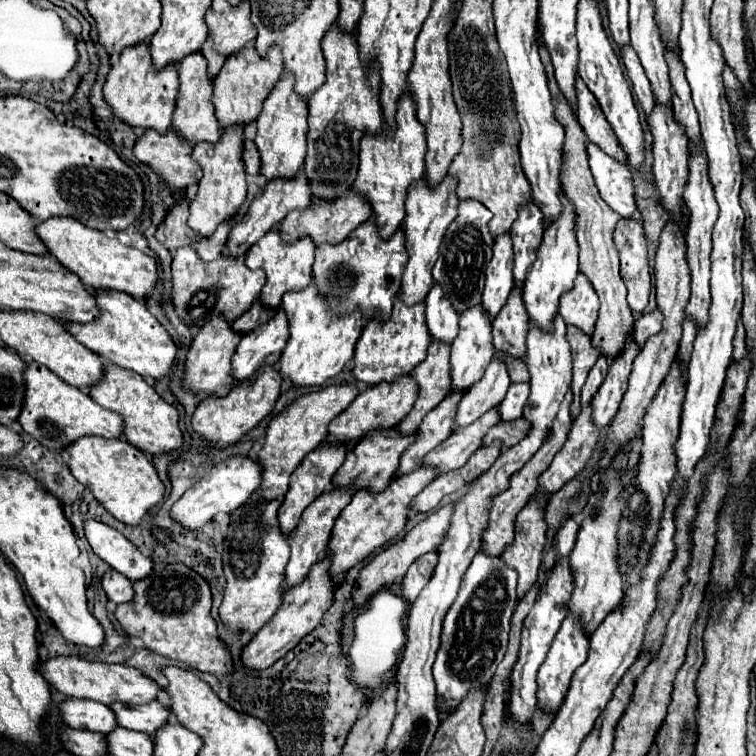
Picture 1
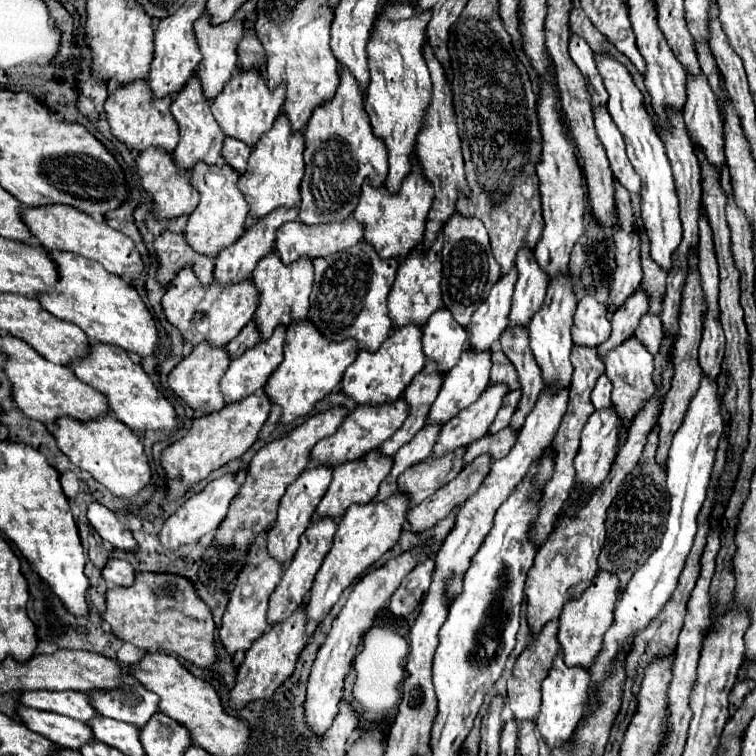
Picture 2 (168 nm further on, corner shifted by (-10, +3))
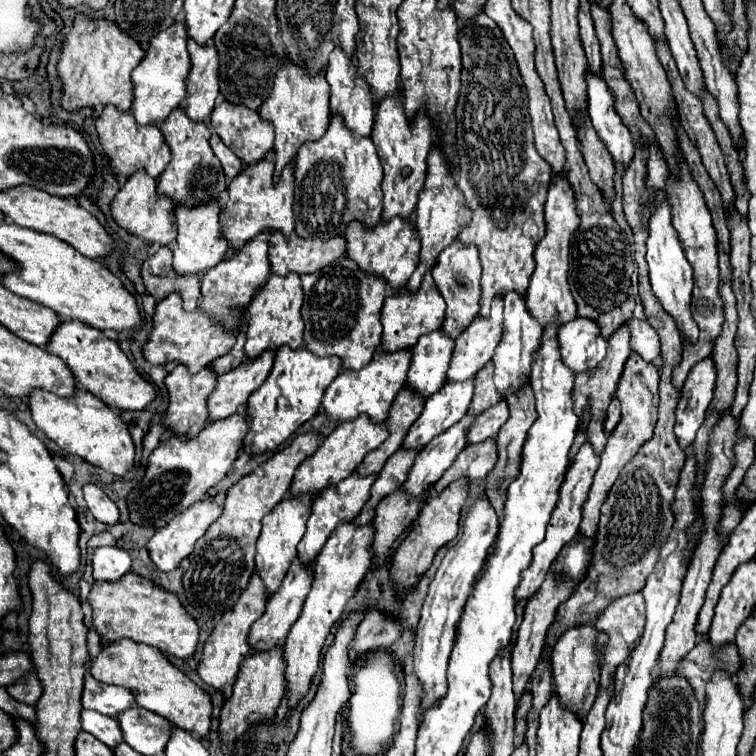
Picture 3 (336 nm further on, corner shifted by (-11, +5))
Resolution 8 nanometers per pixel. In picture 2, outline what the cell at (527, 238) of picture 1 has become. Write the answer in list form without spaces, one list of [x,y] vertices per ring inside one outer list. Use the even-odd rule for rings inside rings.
[[[521,246],[515,266],[519,270],[519,280],[515,284],[509,324],[527,326],[527,322],[531,320],[531,314],[535,314],[535,310],[539,310],[539,302],[543,302],[543,294],[547,292],[549,276],[537,264],[535,252],[529,246]]]

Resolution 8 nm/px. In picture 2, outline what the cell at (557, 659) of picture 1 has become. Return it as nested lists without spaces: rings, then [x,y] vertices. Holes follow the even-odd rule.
[[[559,652],[551,664],[547,678],[543,680],[543,704],[537,718],[537,730],[547,740],[549,748],[573,734],[579,724],[579,702],[583,702],[583,698],[587,698],[587,670],[581,666],[567,666],[563,652]]]

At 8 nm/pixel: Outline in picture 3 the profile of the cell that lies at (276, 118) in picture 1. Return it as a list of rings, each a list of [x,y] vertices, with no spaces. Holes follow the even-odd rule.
[[[262,160],[260,164],[254,164],[252,168],[246,168],[240,172],[228,186],[228,200],[222,200],[220,210],[220,226],[222,236],[228,240],[230,248],[238,252],[244,248],[246,242],[250,242],[256,234],[262,230],[270,232],[282,232],[286,238],[294,232],[294,214],[292,214],[292,200],[294,200],[294,188],[292,188],[292,164],[284,168],[278,184],[272,182],[274,168],[272,160]]]

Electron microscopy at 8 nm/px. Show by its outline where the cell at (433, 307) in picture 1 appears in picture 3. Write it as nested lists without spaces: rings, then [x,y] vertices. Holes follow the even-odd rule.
[[[430,332],[422,336],[412,348],[410,370],[406,378],[406,388],[416,392],[420,398],[430,398],[444,386],[444,372],[448,370],[448,360],[452,358],[452,340],[444,332]]]

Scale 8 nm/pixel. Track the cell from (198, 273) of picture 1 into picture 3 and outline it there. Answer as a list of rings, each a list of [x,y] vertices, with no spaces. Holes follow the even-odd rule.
[[[172,294],[156,306],[152,330],[142,348],[142,356],[154,366],[178,362],[184,364],[190,374],[196,374],[202,368],[210,366],[216,358],[224,356],[234,344],[236,344],[236,332],[226,332],[224,328],[212,324],[212,320],[208,320],[208,316],[204,316],[204,312],[200,310],[184,312],[180,296]]]

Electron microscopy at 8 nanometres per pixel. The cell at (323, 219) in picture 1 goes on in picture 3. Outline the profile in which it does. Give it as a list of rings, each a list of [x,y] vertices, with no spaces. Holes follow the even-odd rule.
[[[280,232],[272,234],[268,240],[268,260],[270,272],[278,276],[286,276],[290,272],[296,274],[312,274],[328,266],[332,260],[344,256],[344,238],[332,240],[302,240],[296,234],[284,238]]]

